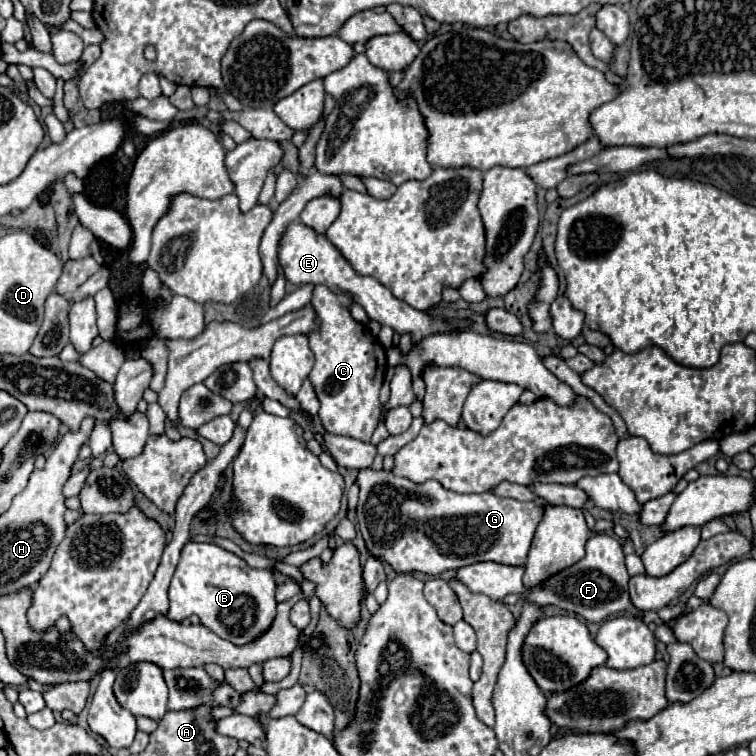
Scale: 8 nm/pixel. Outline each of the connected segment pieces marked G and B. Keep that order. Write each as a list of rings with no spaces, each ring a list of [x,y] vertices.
[[[362,468],[358,470],[358,478],[356,478],[356,484],[360,488],[360,500],[358,500],[358,524],[360,524],[360,530],[362,530],[362,536],[366,540],[366,546],[368,546],[368,552],[374,554],[376,558],[388,562],[396,572],[424,572],[424,574],[440,574],[444,570],[458,570],[462,566],[468,566],[468,564],[476,564],[476,562],[484,562],[484,560],[492,560],[492,562],[500,562],[500,564],[510,564],[510,566],[524,566],[526,564],[526,556],[528,556],[528,550],[530,550],[530,544],[532,544],[532,538],[534,538],[534,530],[538,526],[538,522],[542,520],[542,508],[536,506],[534,502],[518,502],[514,498],[502,498],[502,496],[496,496],[494,492],[484,492],[484,494],[458,494],[458,492],[448,492],[440,482],[436,480],[428,480],[424,484],[414,484],[412,480],[408,478],[398,478],[394,476],[392,472],[386,472],[386,470],[372,470],[372,468]]]
[[[188,540],[170,582],[170,610],[166,618],[180,624],[196,614],[200,622],[220,638],[234,644],[248,644],[272,624],[276,616],[274,592],[276,584],[270,570],[250,568],[246,560],[218,544]]]

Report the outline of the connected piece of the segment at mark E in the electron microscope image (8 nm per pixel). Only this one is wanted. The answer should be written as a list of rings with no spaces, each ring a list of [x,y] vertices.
[[[300,220],[292,222],[288,226],[288,230],[286,230],[286,234],[282,236],[280,248],[278,248],[278,260],[280,260],[282,268],[284,268],[284,274],[286,274],[288,282],[292,282],[292,284],[324,284],[336,294],[348,294],[352,300],[356,300],[366,310],[370,320],[376,320],[382,326],[390,326],[400,334],[410,332],[412,342],[418,342],[420,338],[424,338],[424,336],[428,336],[432,332],[462,330],[468,324],[468,322],[444,324],[442,320],[430,318],[426,312],[414,310],[406,302],[392,296],[392,292],[388,288],[384,288],[372,276],[360,276],[358,272],[354,272],[354,268],[340,254],[340,250],[326,238],[326,234],[312,232],[312,228],[308,228],[306,224],[300,224]]]

